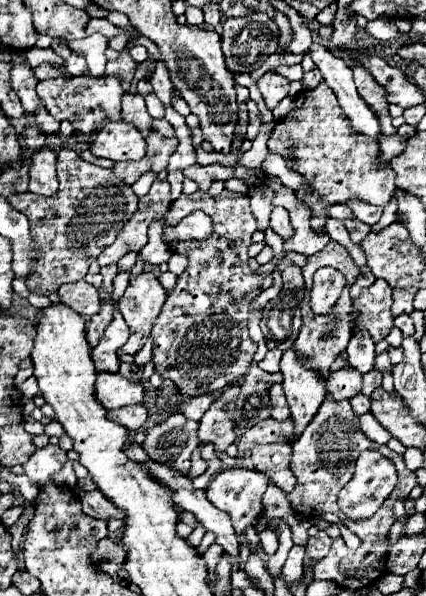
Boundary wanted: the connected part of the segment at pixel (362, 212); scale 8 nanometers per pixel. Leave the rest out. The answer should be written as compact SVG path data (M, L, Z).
M352 198L352 202L346 202L346 206L354 212L354 216L358 218L358 220L362 220L362 222L366 222L366 224L376 224L378 220L380 220L380 216L382 216L382 208L380 206L372 206L372 204L364 204L364 202L360 202L358 198Z

